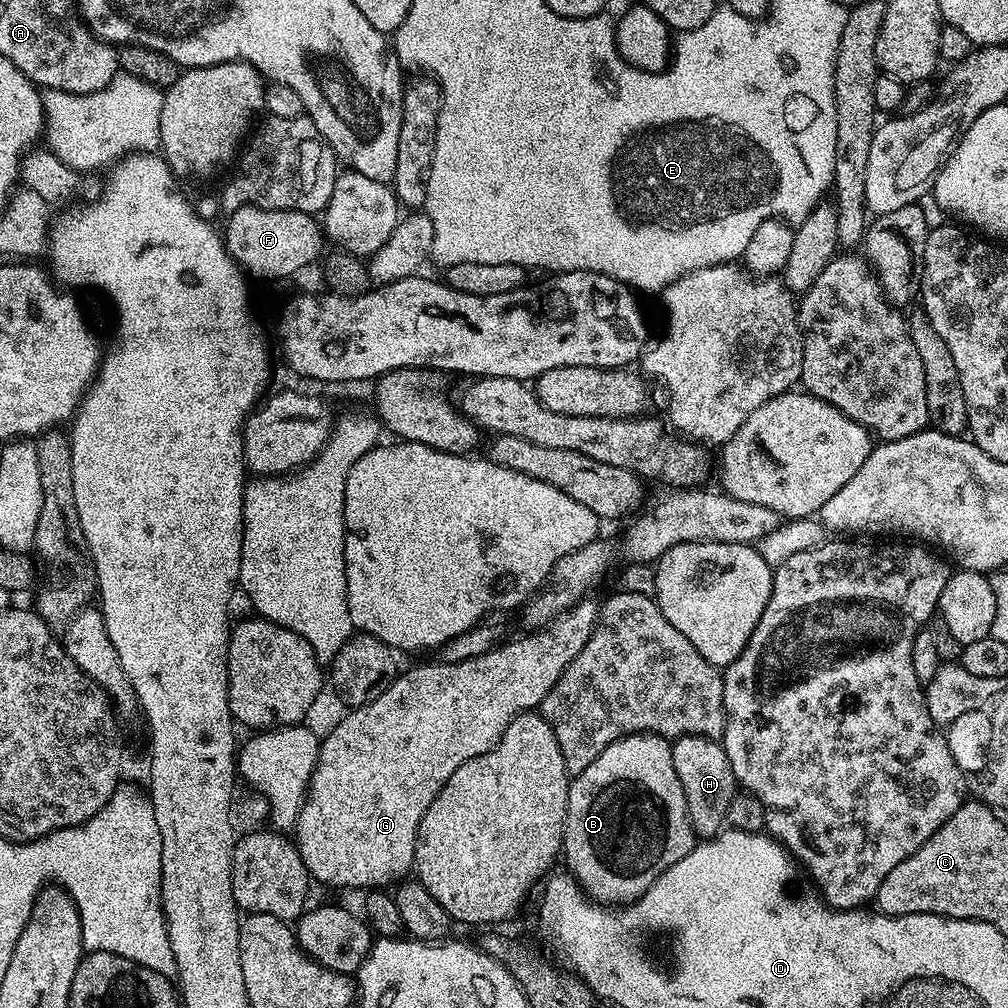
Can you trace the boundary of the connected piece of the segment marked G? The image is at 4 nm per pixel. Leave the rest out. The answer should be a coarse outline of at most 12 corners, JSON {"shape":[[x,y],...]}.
{"shape":[[597,602],[403,669],[321,739],[309,877],[380,890],[458,766],[539,709]]}

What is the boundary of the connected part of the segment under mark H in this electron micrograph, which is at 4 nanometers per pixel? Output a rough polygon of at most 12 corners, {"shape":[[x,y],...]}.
{"shape":[[677,736],[693,832],[719,836],[738,791],[723,743]]}

